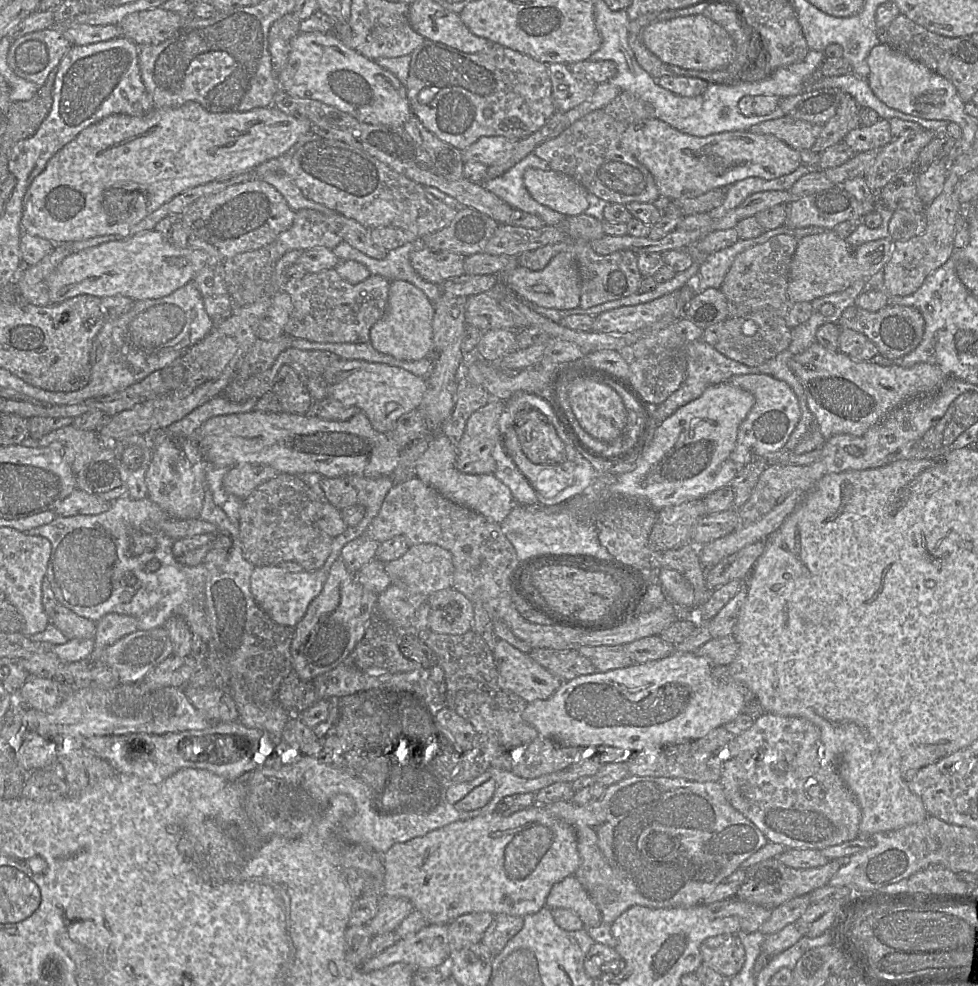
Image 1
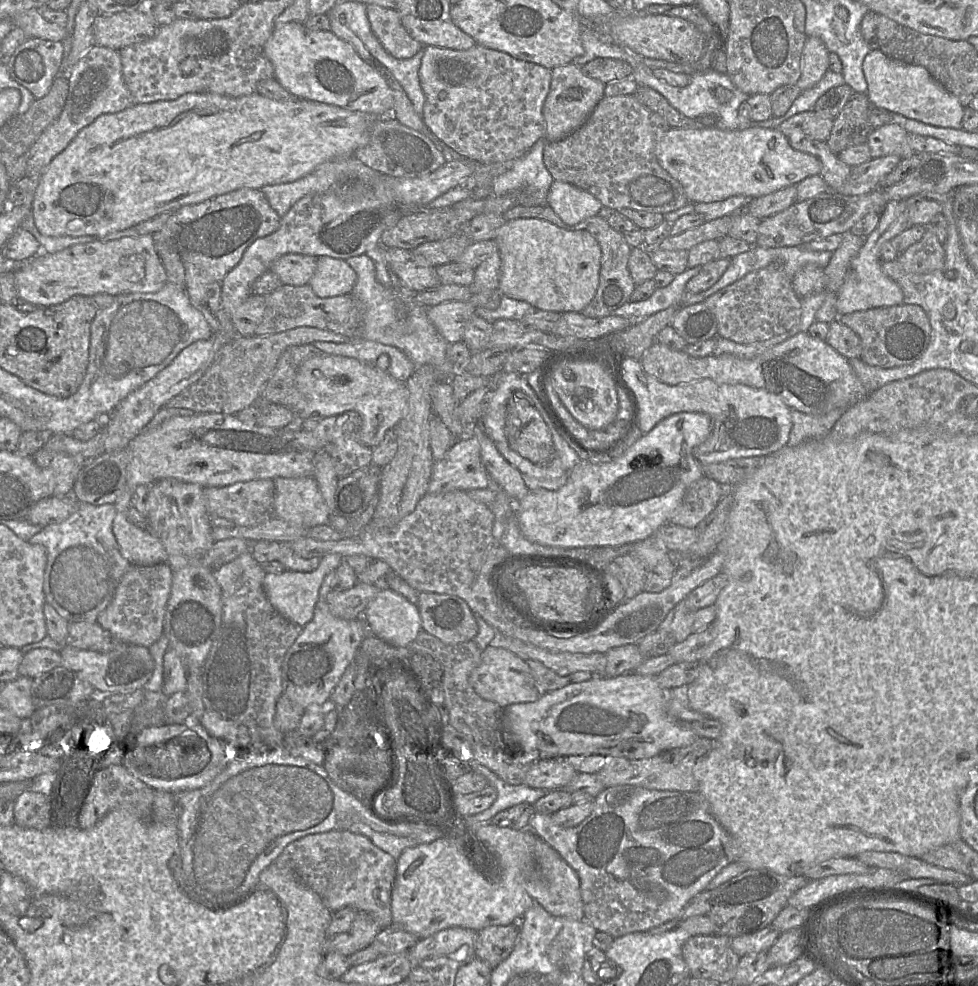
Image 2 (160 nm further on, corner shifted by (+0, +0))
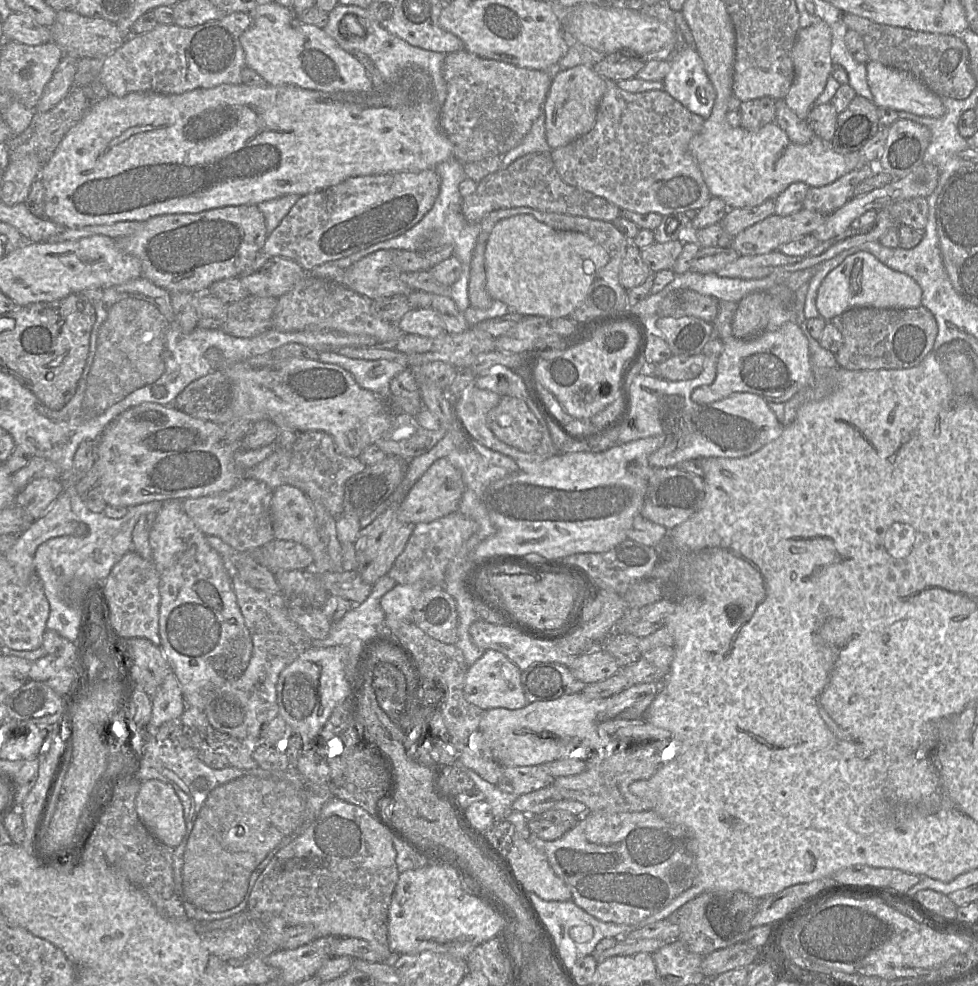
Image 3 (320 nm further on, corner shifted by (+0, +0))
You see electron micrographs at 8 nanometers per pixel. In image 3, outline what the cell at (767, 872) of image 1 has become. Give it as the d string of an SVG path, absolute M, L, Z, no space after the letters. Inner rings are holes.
M703 892L666 919L679 927L678 941L690 952L704 957L743 939L752 929L751 922L760 902L761 899L744 892Z

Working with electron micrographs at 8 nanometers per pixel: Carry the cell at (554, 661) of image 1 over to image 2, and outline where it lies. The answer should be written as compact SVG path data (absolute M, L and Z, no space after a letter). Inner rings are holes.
M529 659L527 663L532 671L541 696L547 692L560 689L570 683L587 681L594 676L587 671L577 671L567 676L562 676L538 660Z

